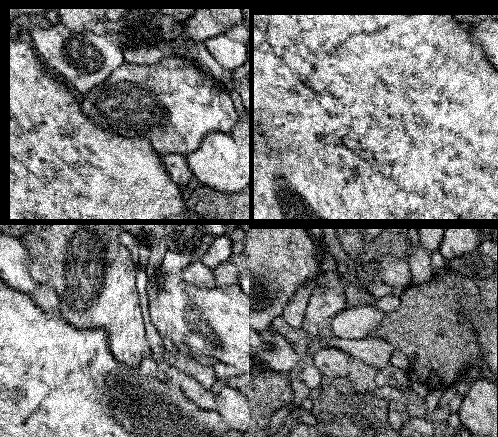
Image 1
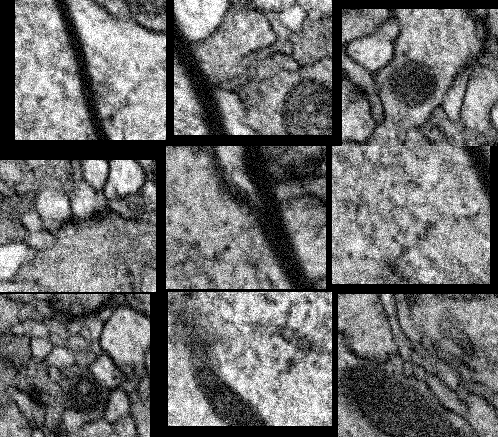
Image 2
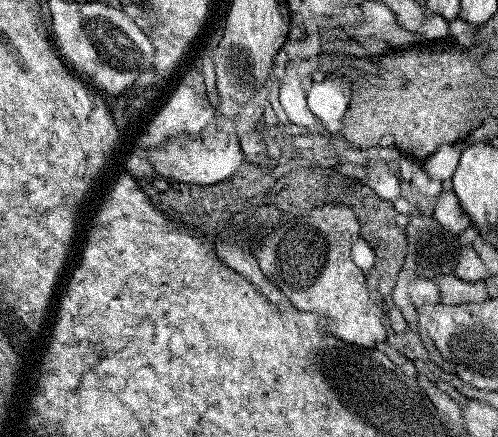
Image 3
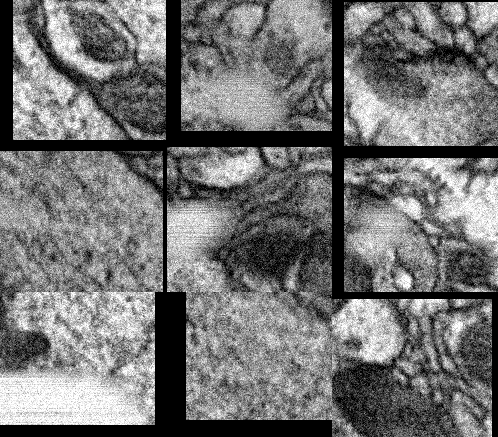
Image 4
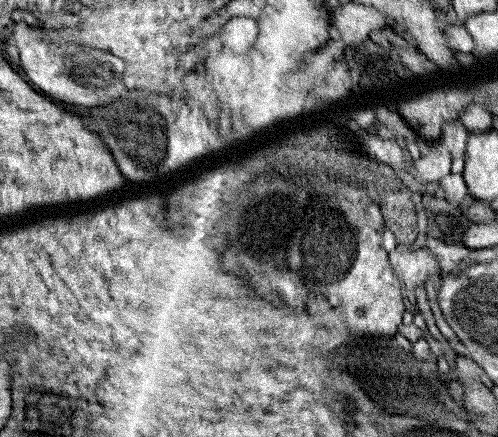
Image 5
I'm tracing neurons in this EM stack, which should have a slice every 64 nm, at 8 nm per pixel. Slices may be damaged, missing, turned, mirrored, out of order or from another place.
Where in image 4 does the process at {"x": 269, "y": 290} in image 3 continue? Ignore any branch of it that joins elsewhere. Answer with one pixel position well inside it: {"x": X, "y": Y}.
{"x": 327, "y": 305}

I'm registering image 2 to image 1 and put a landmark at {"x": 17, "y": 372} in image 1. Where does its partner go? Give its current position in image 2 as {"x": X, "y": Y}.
{"x": 100, "y": 67}

